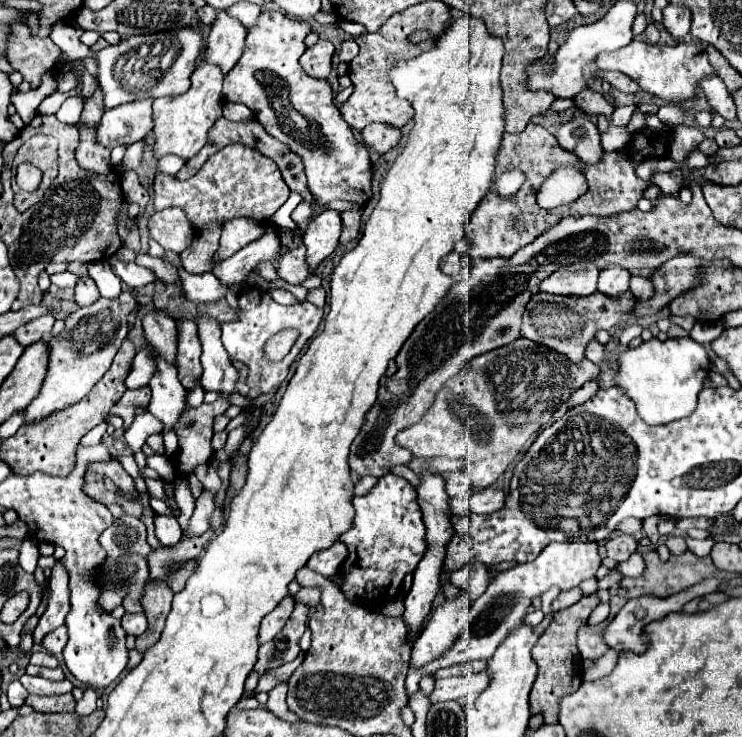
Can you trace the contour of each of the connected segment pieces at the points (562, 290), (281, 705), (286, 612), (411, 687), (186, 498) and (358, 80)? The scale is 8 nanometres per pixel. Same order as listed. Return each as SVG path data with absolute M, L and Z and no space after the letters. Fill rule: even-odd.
M588 267L588 269L558 269L550 277L546 277L540 283L540 291L554 293L554 295L592 295L598 291L598 275L600 269Z
M276 685L268 695L268 703L266 703L266 709L270 711L270 713L274 713L276 717L280 717L280 719L286 719L286 721L296 721L298 717L286 707L286 691L288 691L288 687L286 685Z
M288 595L286 599L282 599L282 603L270 615L266 615L266 619L262 619L260 643L274 639L274 635L278 635L278 631L282 631L282 627L286 625L286 619L290 617L292 609L294 609L294 599Z
M410 669L410 673L407 674L406 678L406 693L408 698L416 692L416 689L419 689L422 677L426 677L426 671L414 671L414 669Z
M178 477L176 483L174 483L174 493L176 493L176 499L178 499L178 505L180 505L180 517L178 517L178 523L182 529L186 529L188 525L188 519L192 517L194 513L194 505L196 505L196 499L188 487L188 479L186 477Z
M426 1L426 3L418 3L414 7L408 7L402 13L392 15L392 19L388 19L388 23L382 25L380 31L364 33L364 35L356 37L356 43L360 45L360 53L350 63L348 75L352 79L354 93L340 109L344 121L348 121L348 125L358 131L362 131L368 123L374 123L374 121L390 123L394 127L404 127L408 121L412 121L414 109L410 107L410 103L398 99L394 85L390 83L390 77L388 77L390 63L394 63L394 59L398 59L398 57L412 59L414 55L420 55L422 51L430 49L430 47L426 47L428 43L408 49L408 35L414 29L428 29L434 35L442 35L442 31L446 31L450 27L450 23L452 23L452 9L446 7L446 3Z

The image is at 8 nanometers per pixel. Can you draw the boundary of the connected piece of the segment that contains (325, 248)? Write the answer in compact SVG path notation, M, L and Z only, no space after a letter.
M324 209L322 215L318 215L308 231L304 233L304 245L306 245L306 259L310 263L310 269L316 269L320 261L324 261L336 247L340 239L340 227L342 227L342 215L334 209Z

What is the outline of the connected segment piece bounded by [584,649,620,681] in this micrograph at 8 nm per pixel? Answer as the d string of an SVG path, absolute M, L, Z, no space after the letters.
M608 649L608 651L606 651L606 653L596 661L596 667L584 673L584 679L594 681L594 679L600 679L600 677L608 675L608 673L616 667L618 657L620 657L620 653L618 653L618 651L610 651L610 649Z

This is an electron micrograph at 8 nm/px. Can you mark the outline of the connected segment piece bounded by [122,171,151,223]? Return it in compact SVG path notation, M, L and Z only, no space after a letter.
M126 171L122 177L122 193L124 197L129 201L133 201L139 204L140 214L135 218L136 223L139 220L139 216L145 211L145 208L150 201L149 192L140 184L139 177L134 171Z

